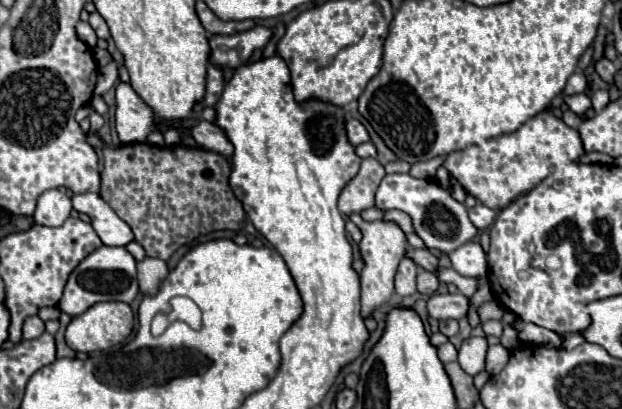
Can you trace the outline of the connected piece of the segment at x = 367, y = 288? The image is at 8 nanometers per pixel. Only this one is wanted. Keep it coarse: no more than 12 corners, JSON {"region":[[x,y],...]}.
{"region":[[350,221],[360,229],[362,317],[394,295],[408,249],[394,221]]}

